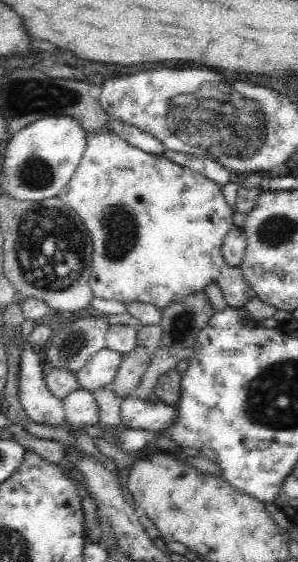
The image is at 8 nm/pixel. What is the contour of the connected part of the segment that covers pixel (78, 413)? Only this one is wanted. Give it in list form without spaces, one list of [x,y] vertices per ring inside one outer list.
[[[78,389],[61,400],[67,422],[81,430],[99,424],[99,406],[93,393]]]

